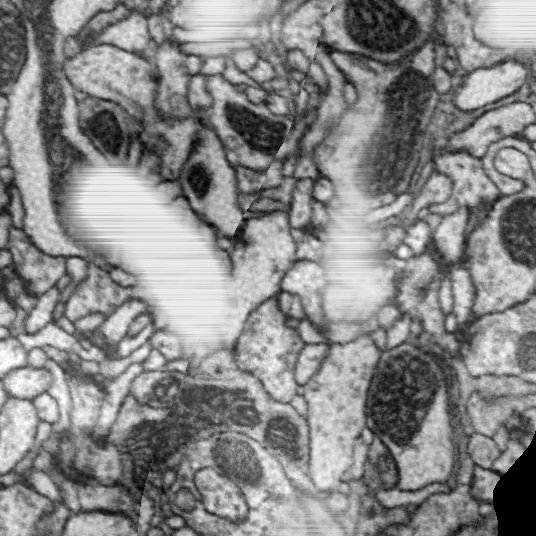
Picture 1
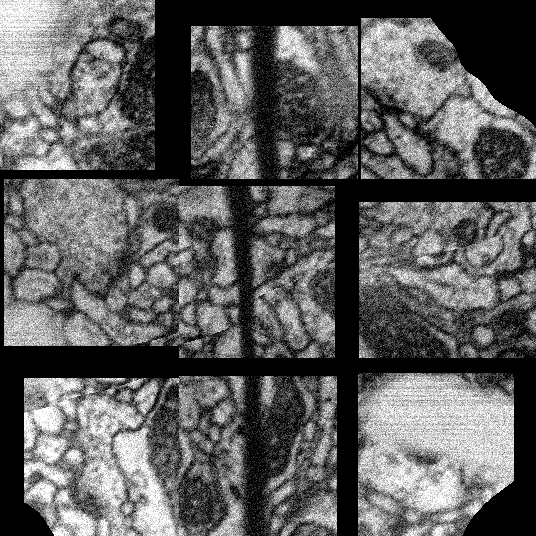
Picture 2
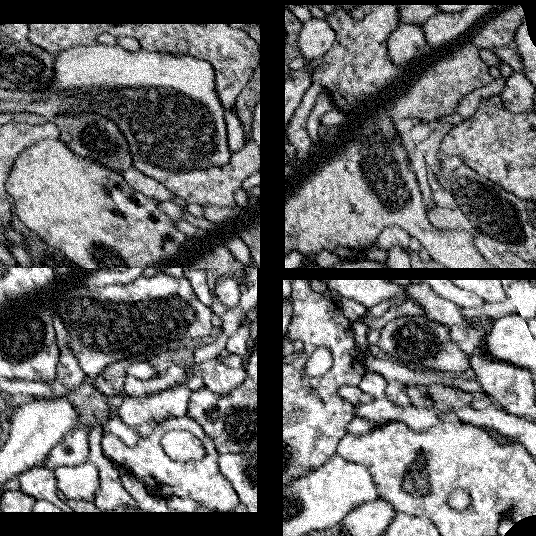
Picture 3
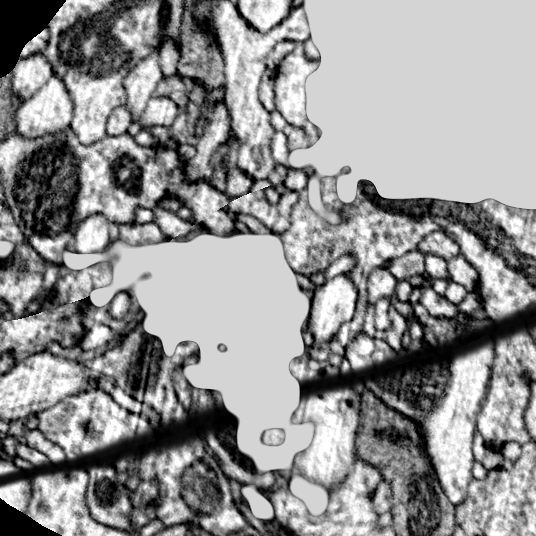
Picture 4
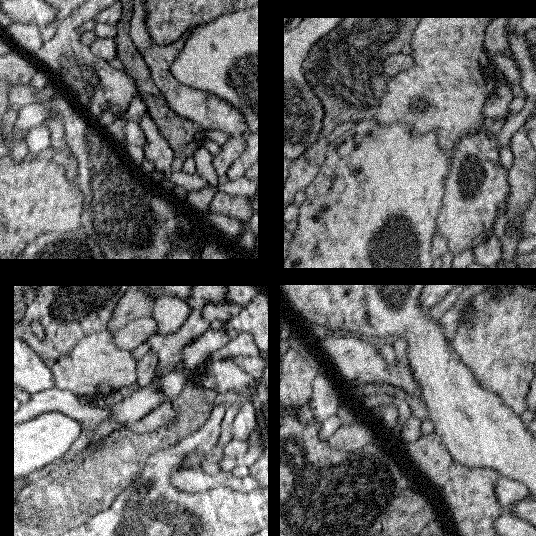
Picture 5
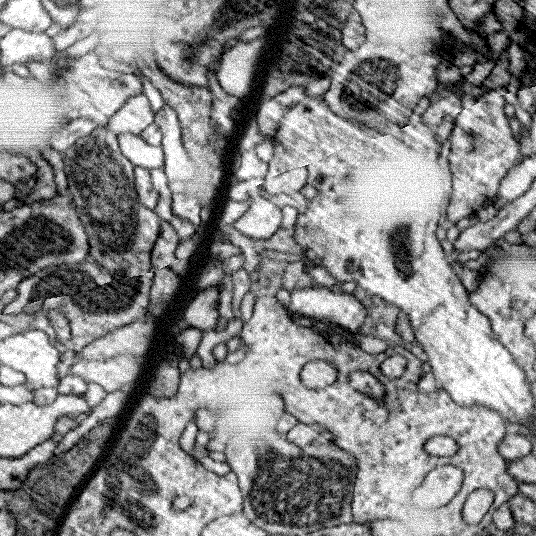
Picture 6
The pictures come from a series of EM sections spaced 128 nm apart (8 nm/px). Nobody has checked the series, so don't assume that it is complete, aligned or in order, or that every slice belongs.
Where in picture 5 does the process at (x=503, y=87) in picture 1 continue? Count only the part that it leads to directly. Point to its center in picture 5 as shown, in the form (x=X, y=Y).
(x=514, y=530)

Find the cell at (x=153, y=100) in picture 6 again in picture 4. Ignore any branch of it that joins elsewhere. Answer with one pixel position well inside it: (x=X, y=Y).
(x=471, y=302)

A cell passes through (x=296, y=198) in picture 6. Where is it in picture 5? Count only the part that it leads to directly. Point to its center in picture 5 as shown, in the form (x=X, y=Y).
(x=239, y=208)

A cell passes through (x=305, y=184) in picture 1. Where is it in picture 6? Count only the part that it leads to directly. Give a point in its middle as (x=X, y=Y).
(x=483, y=147)

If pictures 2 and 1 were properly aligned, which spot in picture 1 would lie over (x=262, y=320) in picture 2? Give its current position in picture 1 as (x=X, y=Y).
(x=296, y=189)

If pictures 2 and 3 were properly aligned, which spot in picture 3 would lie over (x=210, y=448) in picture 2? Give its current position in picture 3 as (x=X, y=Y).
(x=135, y=187)

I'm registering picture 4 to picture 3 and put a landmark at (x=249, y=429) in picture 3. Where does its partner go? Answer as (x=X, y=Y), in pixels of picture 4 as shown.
(x=49, y=206)

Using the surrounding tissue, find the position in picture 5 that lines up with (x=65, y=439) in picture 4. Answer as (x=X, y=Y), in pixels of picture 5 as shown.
(x=527, y=382)

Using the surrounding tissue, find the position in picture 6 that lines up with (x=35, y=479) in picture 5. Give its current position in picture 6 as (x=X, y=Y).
(x=46, y=468)

